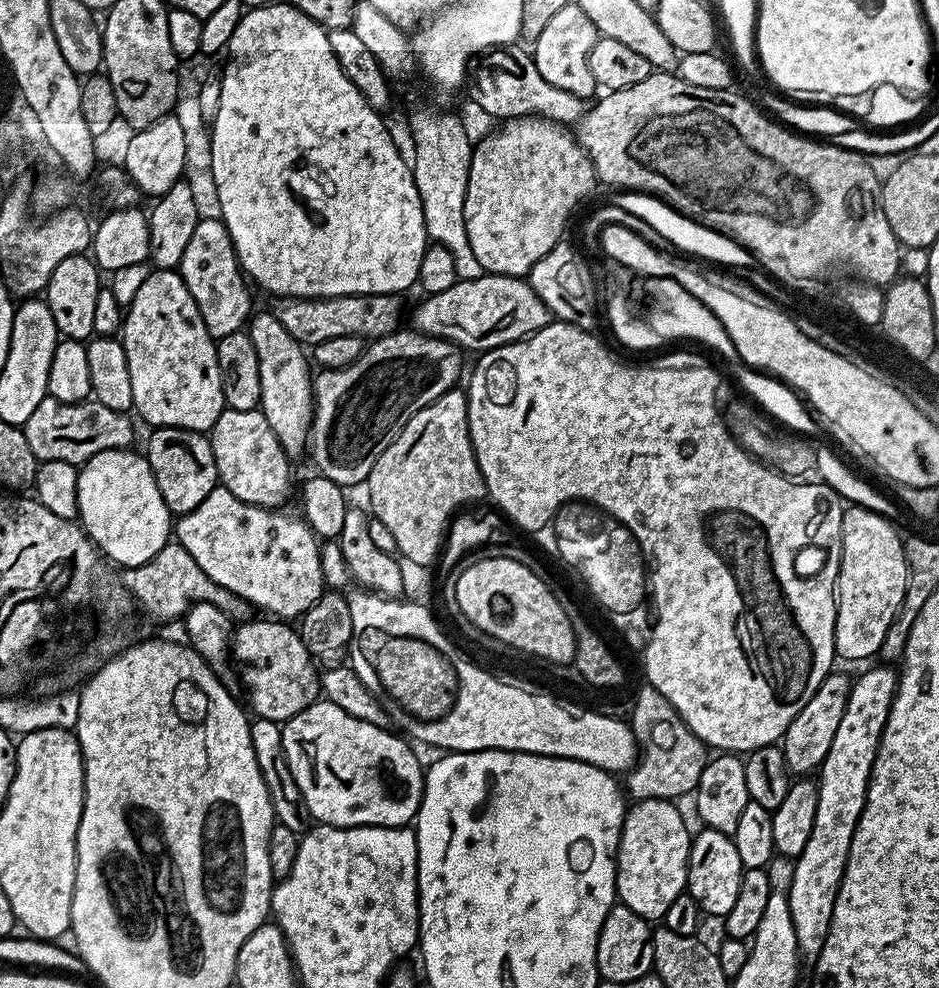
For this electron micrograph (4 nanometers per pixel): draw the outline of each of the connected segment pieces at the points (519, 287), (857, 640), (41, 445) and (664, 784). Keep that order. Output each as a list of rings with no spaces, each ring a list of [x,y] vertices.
[[[485,274],[474,278],[473,280],[462,280],[457,279],[454,286],[450,286],[450,290],[442,290],[441,292],[434,292],[423,297],[425,300],[417,306],[416,309],[411,309],[410,320],[412,316],[411,327],[418,332],[425,332],[427,336],[433,336],[434,338],[442,338],[444,340],[449,340],[452,344],[455,344],[457,348],[461,350],[467,350],[476,352],[475,354],[483,354],[489,352],[491,348],[501,348],[507,344],[513,344],[515,340],[525,340],[526,337],[532,336],[538,330],[542,330],[547,326],[547,324],[553,323],[554,317],[552,311],[546,306],[546,302],[542,302],[542,298],[538,298],[538,294],[533,290],[531,284],[528,283],[527,279],[518,276],[493,276],[491,274]]]
[[[859,506],[845,507],[844,517],[842,518],[842,538],[840,539],[840,577],[836,580],[836,655],[842,661],[844,660],[864,660],[867,656],[875,657],[880,651],[882,640],[886,636],[890,624],[895,615],[898,614],[899,607],[902,606],[903,595],[906,594],[908,567],[904,557],[904,540],[902,536],[896,533],[897,525],[884,516],[879,516],[876,512],[871,512],[868,508]]]
[[[47,398],[40,401],[34,414],[23,424],[23,430],[30,449],[40,462],[57,460],[79,466],[107,448],[132,448],[136,432],[131,419],[131,415],[110,410],[110,406],[102,406],[102,402],[91,398],[77,404]]]
[[[646,682],[642,686],[633,699],[630,715],[632,732],[641,756],[625,777],[624,788],[633,801],[678,800],[678,797],[691,795],[695,791],[710,754],[707,745],[682,722],[670,702],[652,684]]]

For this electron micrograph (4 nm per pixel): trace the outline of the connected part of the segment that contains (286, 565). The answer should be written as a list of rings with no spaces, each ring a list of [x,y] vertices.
[[[218,486],[194,506],[185,516],[179,517],[174,524],[174,540],[189,552],[198,562],[198,566],[218,586],[230,590],[242,598],[253,609],[265,608],[265,613],[285,622],[295,621],[310,610],[326,591],[322,562],[320,561],[320,544],[318,537],[312,533],[307,521],[299,515],[291,516],[288,510],[259,508],[242,502],[230,494],[223,486]]]

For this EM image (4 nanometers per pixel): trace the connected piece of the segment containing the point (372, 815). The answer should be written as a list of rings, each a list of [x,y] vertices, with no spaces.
[[[321,698],[316,703],[306,706],[306,710],[294,714],[294,718],[283,721],[282,750],[286,750],[286,762],[290,766],[290,774],[294,774],[294,782],[298,782],[298,790],[302,790],[302,798],[310,810],[313,821],[328,824],[331,828],[402,828],[415,821],[416,812],[424,797],[425,769],[422,764],[420,768],[420,760],[415,752],[417,749],[403,735],[388,728],[370,726],[370,722],[362,722],[362,718],[354,718],[354,714],[346,714],[342,706],[334,706],[334,702]]]

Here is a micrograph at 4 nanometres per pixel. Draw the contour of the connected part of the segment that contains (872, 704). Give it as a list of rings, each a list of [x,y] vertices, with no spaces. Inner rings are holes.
[[[892,666],[879,667],[868,668],[860,677],[852,680],[852,689],[846,702],[846,714],[842,714],[842,722],[838,722],[838,731],[834,733],[834,742],[830,742],[830,750],[818,769],[818,810],[814,814],[814,830],[810,830],[810,839],[802,849],[802,854],[795,857],[794,860],[793,880],[790,882],[786,895],[790,906],[790,922],[794,924],[794,938],[798,942],[800,959],[805,965],[815,965],[819,961],[820,951],[826,942],[826,934],[830,934],[834,898],[838,894],[842,874],[846,870],[850,842],[854,838],[858,818],[864,809],[868,793],[868,779],[872,773],[874,758],[878,754],[886,718],[890,714],[890,706],[896,696],[897,669]]]

